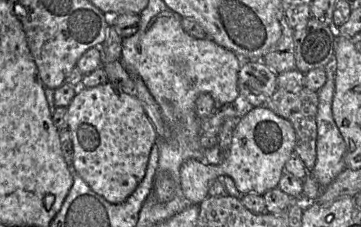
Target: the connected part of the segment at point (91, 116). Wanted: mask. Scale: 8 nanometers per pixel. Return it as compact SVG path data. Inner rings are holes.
M106 82L82 89L67 109L74 168L95 193L112 204L123 203L143 180L151 149L158 141L141 102L118 85Z

